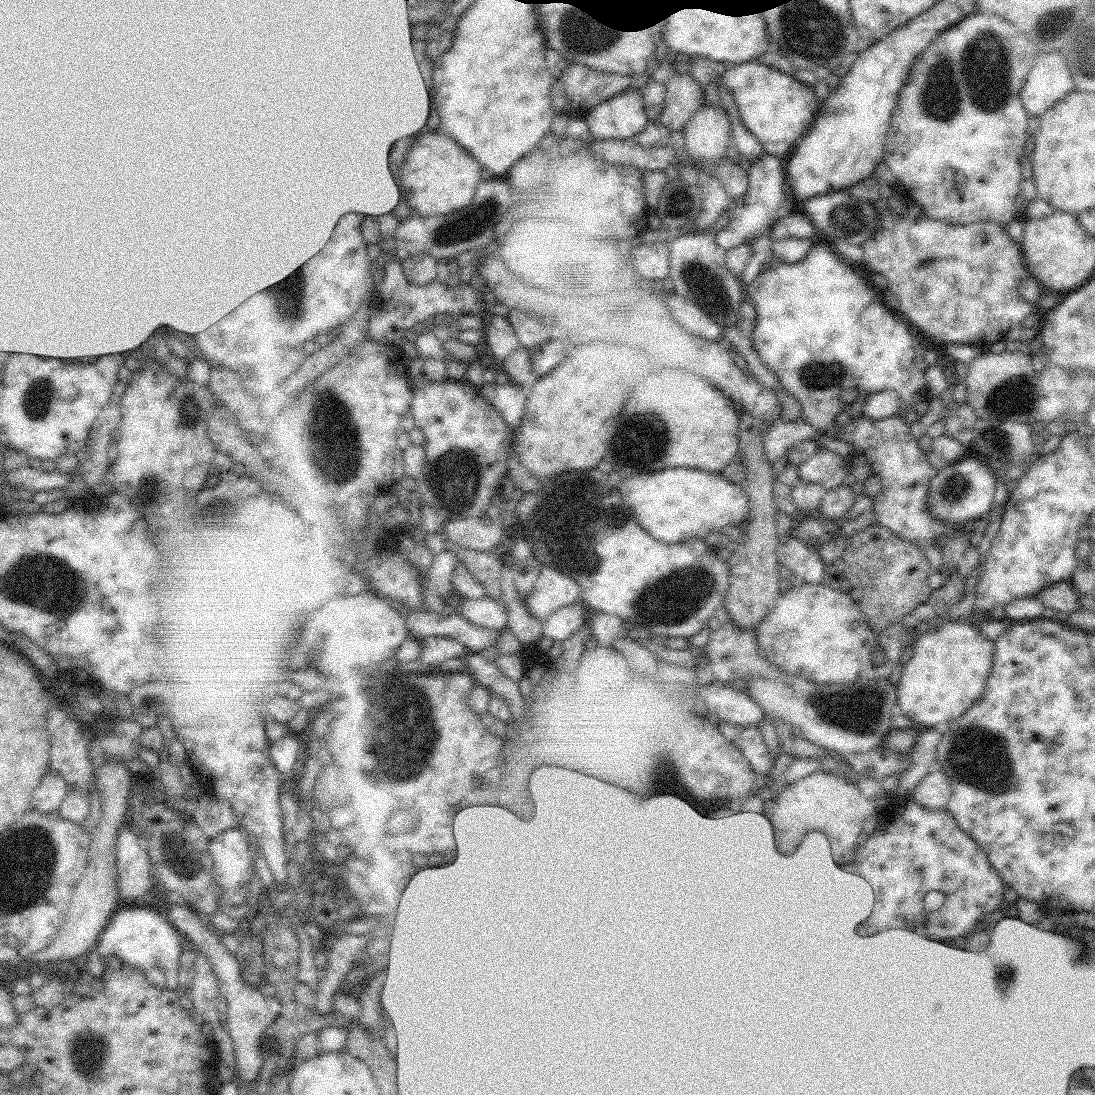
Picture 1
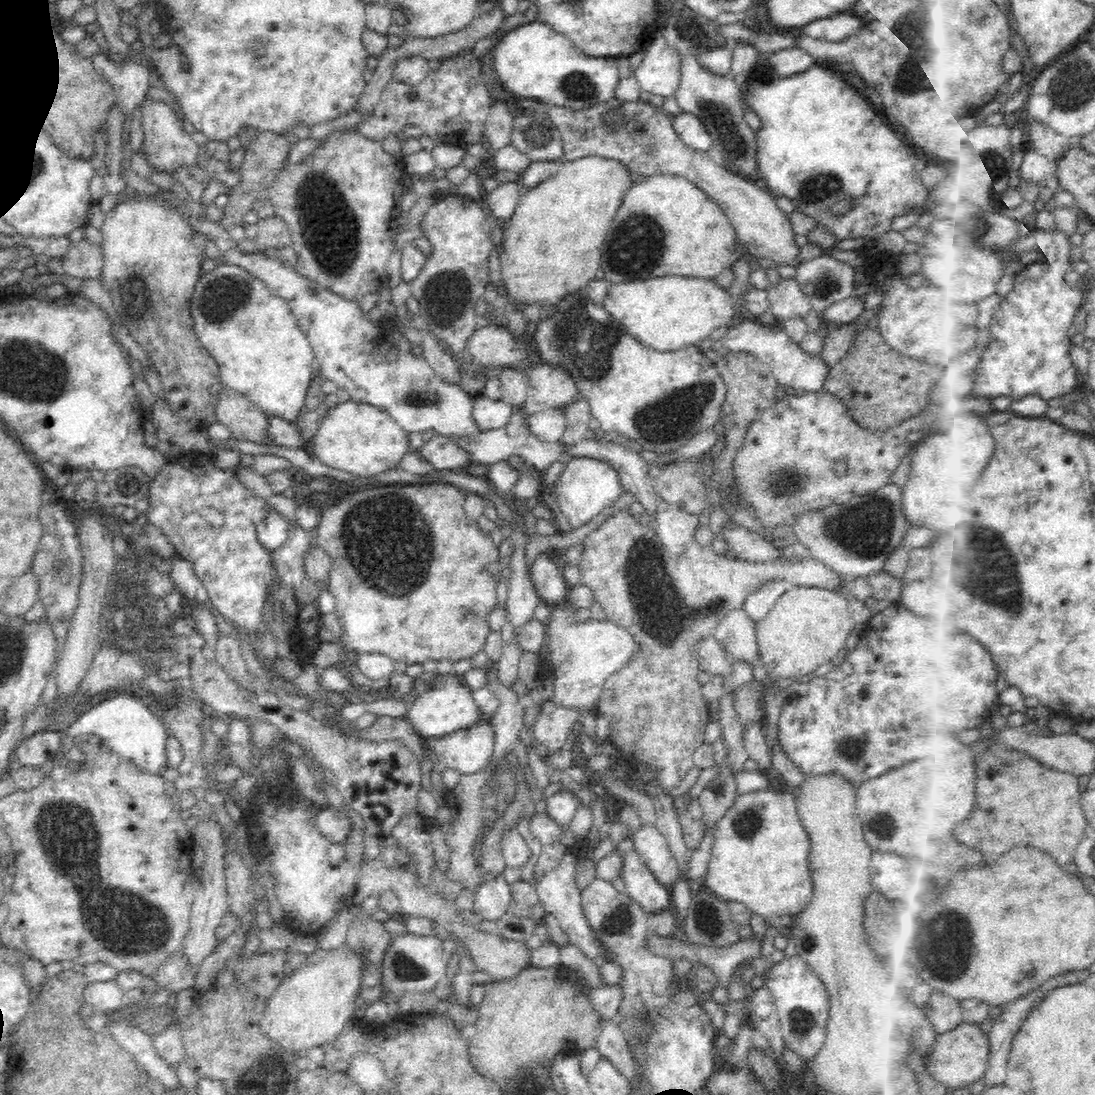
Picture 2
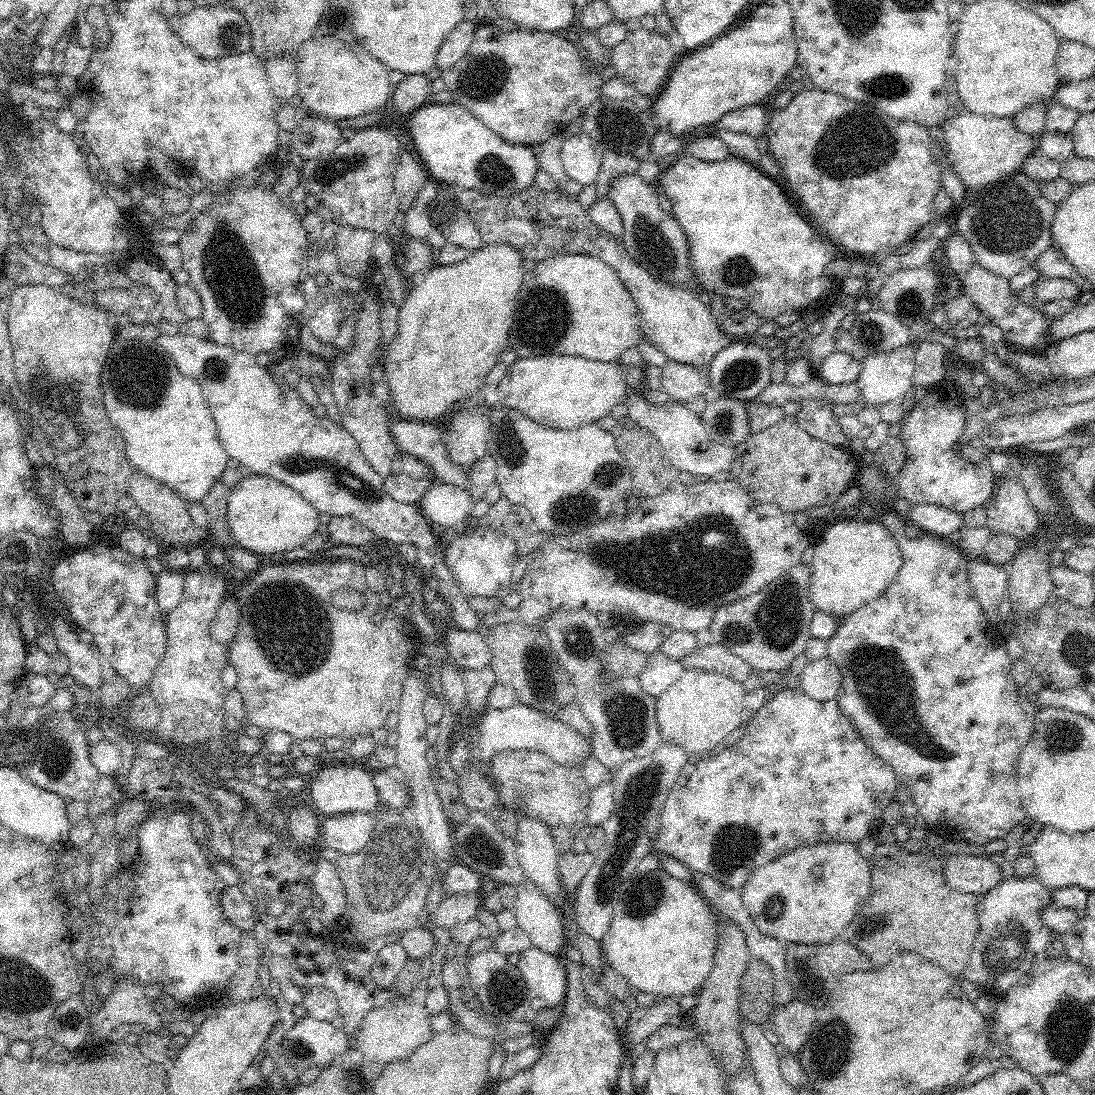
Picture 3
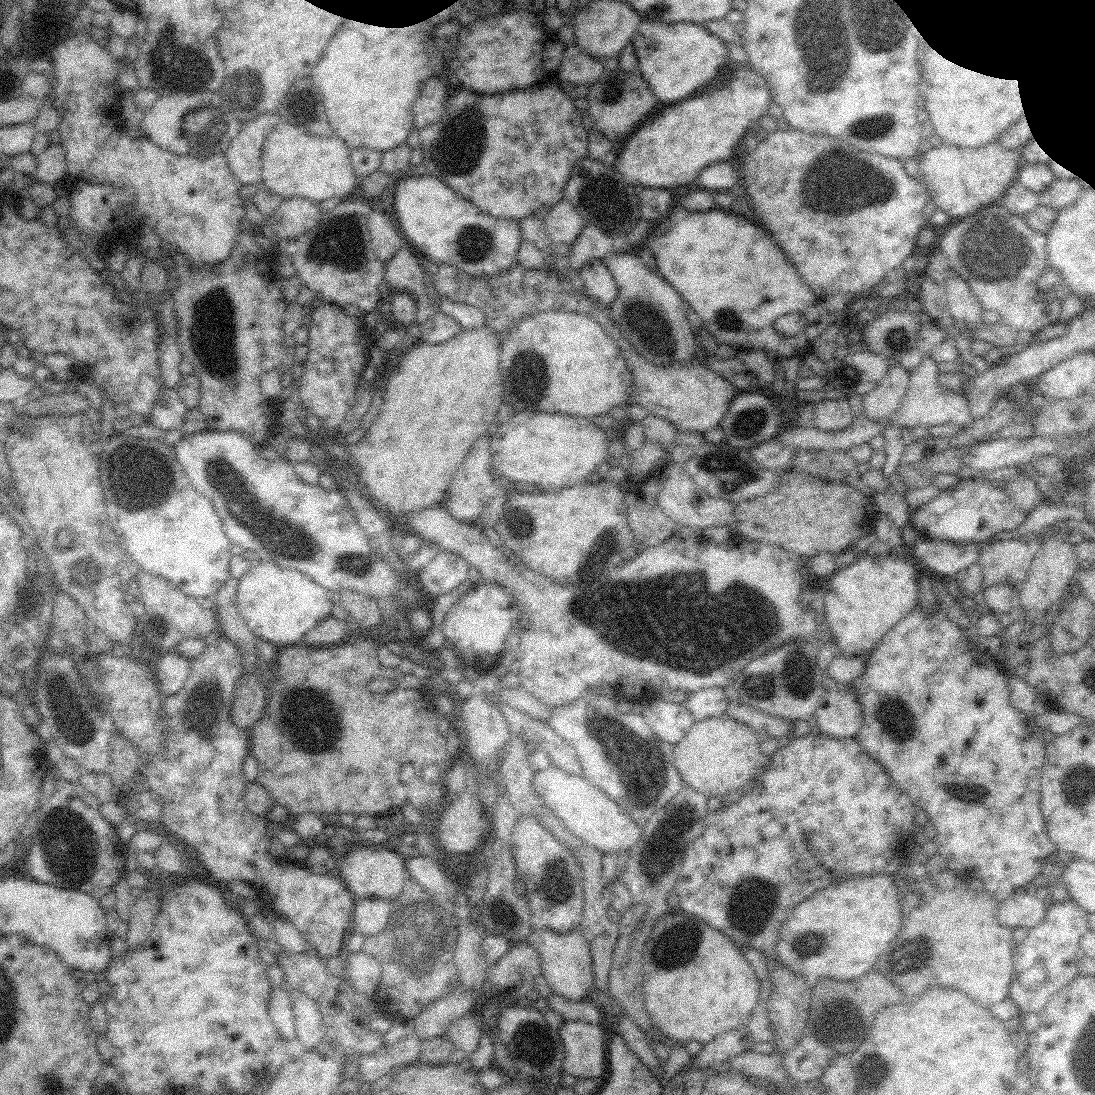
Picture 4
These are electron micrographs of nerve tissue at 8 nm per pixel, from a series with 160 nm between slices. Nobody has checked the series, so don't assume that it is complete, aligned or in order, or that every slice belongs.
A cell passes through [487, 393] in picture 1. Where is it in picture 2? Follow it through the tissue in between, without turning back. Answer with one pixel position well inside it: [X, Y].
[502, 202]

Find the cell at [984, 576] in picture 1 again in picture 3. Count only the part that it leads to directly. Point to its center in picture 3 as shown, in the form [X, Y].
[934, 474]

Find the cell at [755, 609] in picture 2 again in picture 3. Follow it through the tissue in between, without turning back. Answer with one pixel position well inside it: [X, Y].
[659, 672]

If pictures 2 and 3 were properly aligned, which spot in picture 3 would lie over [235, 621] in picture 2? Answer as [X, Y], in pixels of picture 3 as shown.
[129, 695]

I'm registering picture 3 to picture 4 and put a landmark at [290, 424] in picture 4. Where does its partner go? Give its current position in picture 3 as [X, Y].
[300, 338]

